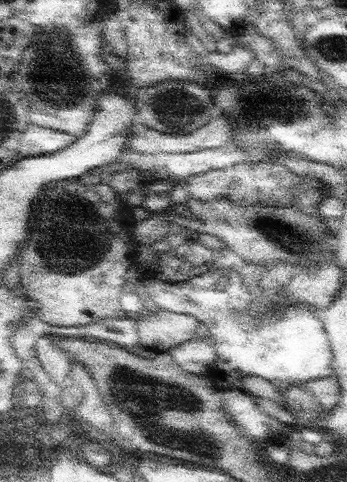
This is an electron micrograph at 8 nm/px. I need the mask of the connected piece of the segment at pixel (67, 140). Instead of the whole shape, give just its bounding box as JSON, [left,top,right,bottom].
[19,124,76,158]

